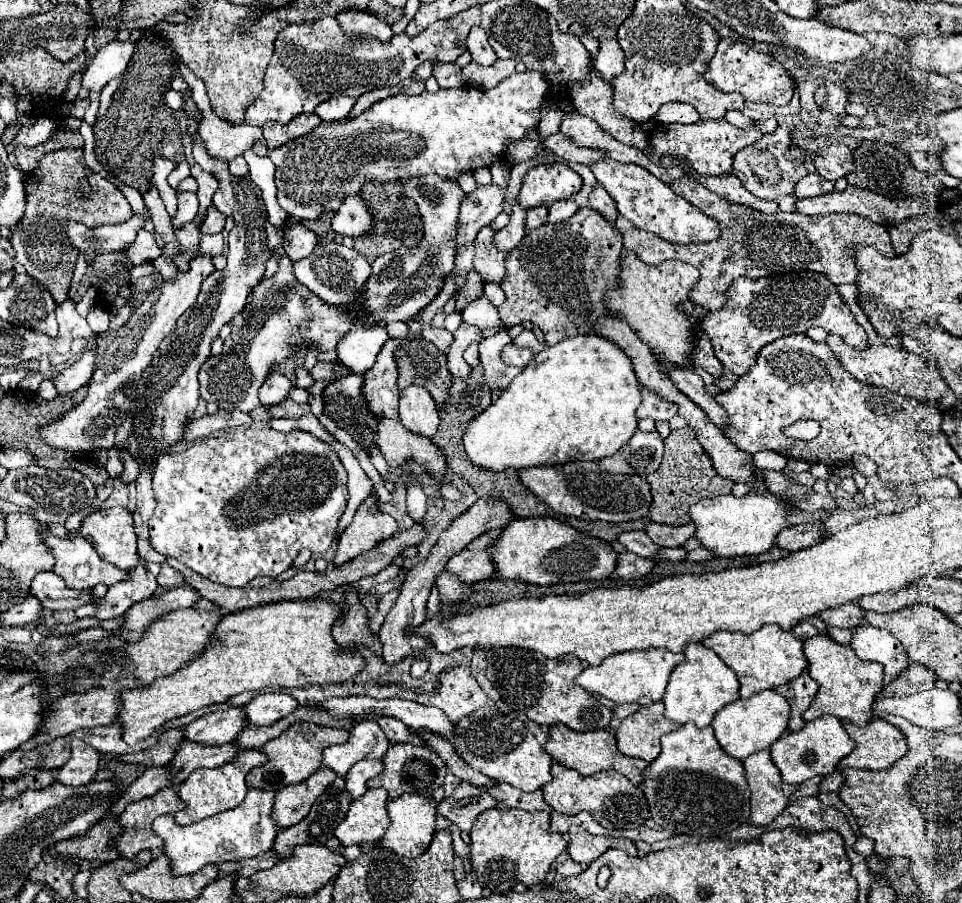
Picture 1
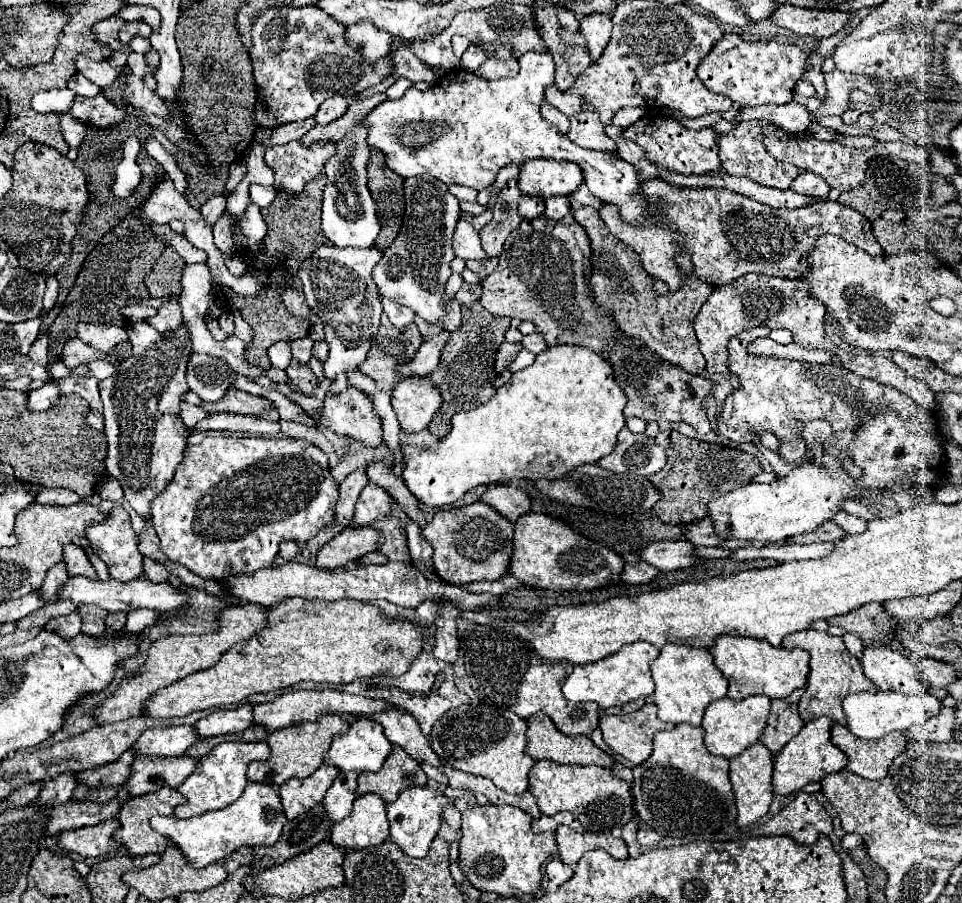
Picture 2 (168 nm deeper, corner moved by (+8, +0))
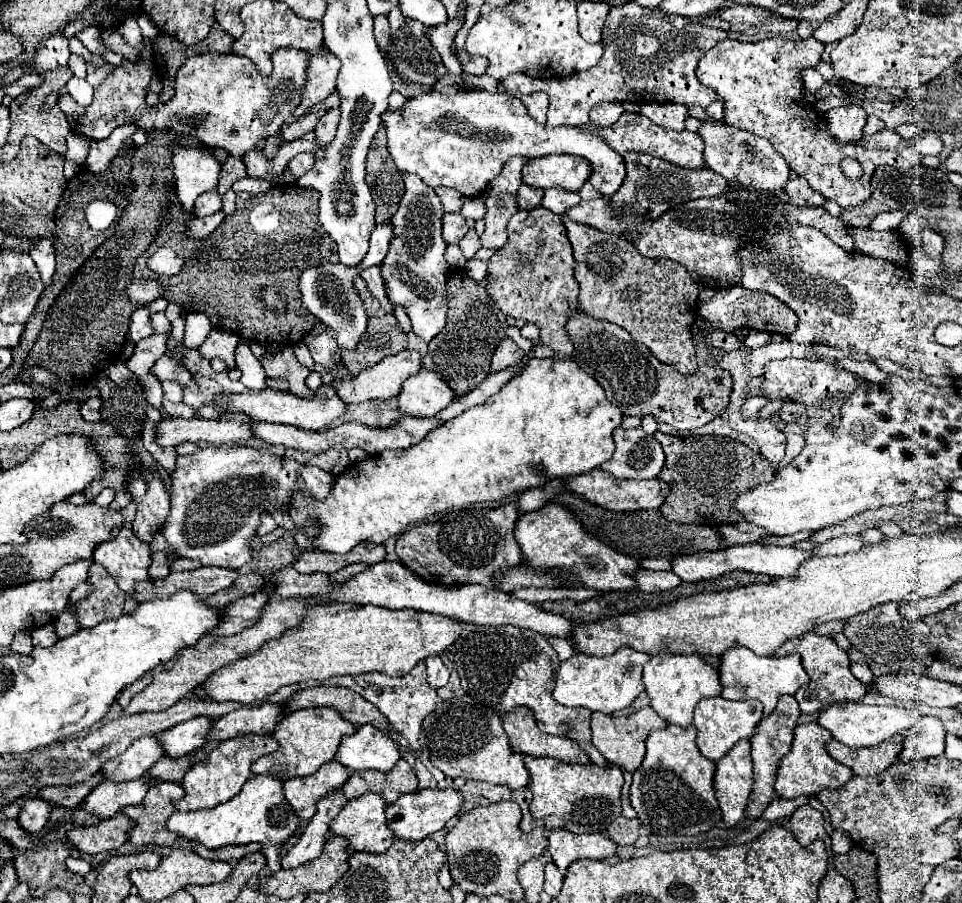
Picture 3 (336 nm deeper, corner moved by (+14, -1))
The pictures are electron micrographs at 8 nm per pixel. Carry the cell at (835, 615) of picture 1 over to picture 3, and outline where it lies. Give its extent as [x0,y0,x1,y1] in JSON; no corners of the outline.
[845,602,929,672]

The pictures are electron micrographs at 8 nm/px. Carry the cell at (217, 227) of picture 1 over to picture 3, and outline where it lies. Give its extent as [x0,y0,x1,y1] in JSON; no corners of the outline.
[195,190,221,218]

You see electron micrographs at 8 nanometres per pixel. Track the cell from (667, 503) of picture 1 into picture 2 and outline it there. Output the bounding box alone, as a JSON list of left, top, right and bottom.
[649,431,761,525]

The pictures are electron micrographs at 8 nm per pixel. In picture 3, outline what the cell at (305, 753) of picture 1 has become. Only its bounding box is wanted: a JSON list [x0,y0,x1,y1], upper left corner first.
[253,708,355,780]

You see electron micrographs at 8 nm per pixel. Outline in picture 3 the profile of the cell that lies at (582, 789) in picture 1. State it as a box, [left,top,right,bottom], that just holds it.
[525,756,623,834]

